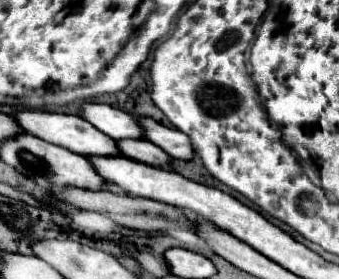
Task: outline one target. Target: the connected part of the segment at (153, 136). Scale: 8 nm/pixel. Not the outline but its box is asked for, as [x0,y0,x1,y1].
[140,117,196,159]

